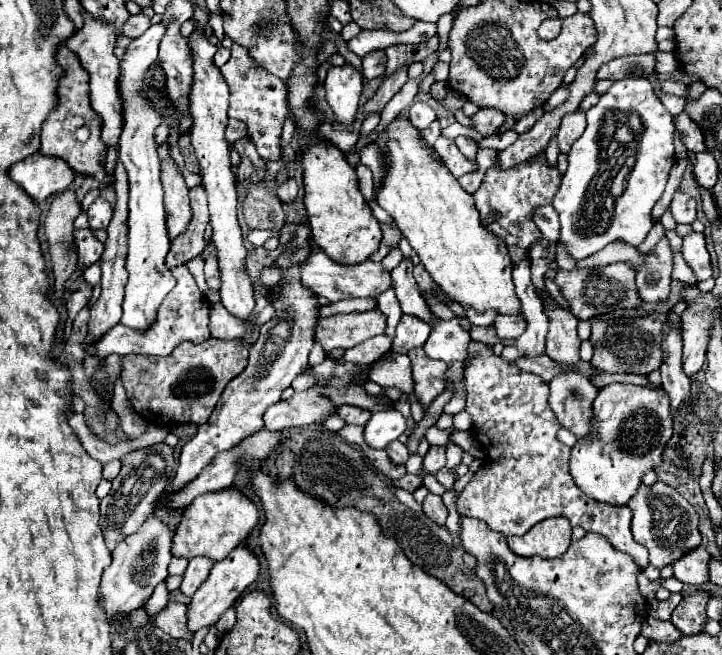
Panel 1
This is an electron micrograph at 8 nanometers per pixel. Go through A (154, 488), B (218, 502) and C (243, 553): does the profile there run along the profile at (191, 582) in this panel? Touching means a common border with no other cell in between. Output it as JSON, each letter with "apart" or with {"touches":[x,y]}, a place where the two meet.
{"A":"apart","B":{"touches":[204,556]},"C":{"touches":[204,579]}}

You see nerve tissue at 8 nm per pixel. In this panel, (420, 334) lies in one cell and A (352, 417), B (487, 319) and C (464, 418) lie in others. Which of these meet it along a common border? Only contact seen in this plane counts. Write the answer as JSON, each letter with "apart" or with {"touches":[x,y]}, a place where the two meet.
{"A":"apart","B":"apart","C":"apart"}

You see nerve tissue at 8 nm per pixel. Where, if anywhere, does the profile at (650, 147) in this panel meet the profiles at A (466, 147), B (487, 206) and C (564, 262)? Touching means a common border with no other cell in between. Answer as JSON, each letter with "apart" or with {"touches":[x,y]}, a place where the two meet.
{"A":"apart","B":{"touches":[556,191]},"C":{"touches":[566,251]}}

